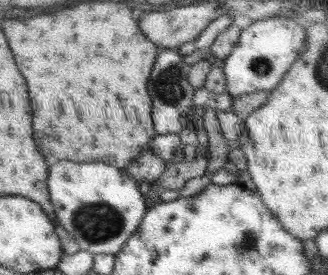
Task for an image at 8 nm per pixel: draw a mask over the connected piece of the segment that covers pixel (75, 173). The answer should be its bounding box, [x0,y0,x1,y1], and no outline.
[48,161,148,255]

